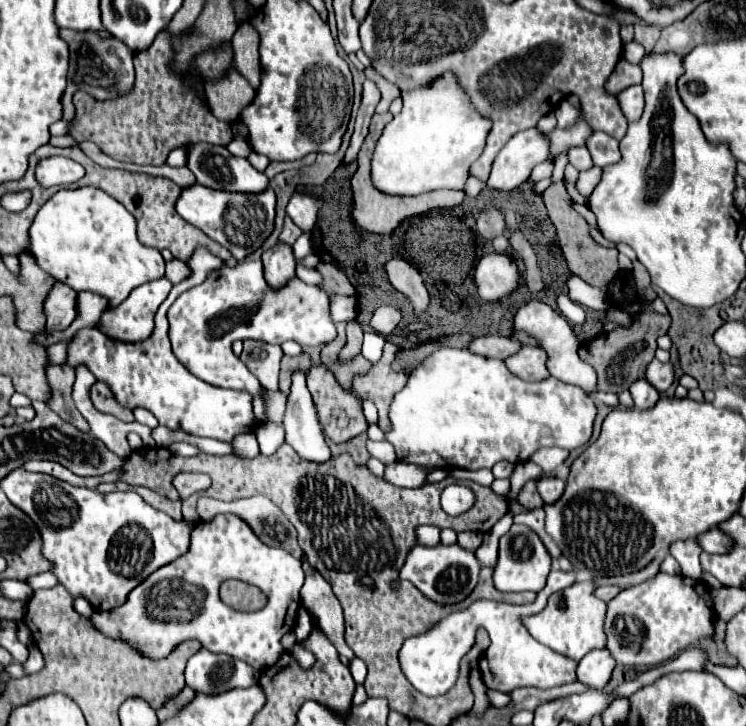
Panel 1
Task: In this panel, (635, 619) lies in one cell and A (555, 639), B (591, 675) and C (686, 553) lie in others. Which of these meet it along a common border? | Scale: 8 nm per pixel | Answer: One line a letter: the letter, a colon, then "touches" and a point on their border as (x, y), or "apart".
A: touches (603, 625)
B: touches (612, 655)
C: touches (690, 576)

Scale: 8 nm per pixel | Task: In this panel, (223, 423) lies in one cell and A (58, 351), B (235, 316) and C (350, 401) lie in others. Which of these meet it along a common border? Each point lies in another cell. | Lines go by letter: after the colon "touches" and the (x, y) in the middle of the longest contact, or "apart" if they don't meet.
A: touches (67, 351)
B: touches (186, 366)
C: apart

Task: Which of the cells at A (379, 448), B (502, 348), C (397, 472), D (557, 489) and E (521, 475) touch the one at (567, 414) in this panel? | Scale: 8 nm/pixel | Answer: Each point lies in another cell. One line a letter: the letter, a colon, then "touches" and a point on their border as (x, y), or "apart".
A: touches (394, 448)
B: touches (485, 355)
C: touches (415, 464)
D: apart
E: touches (522, 462)

